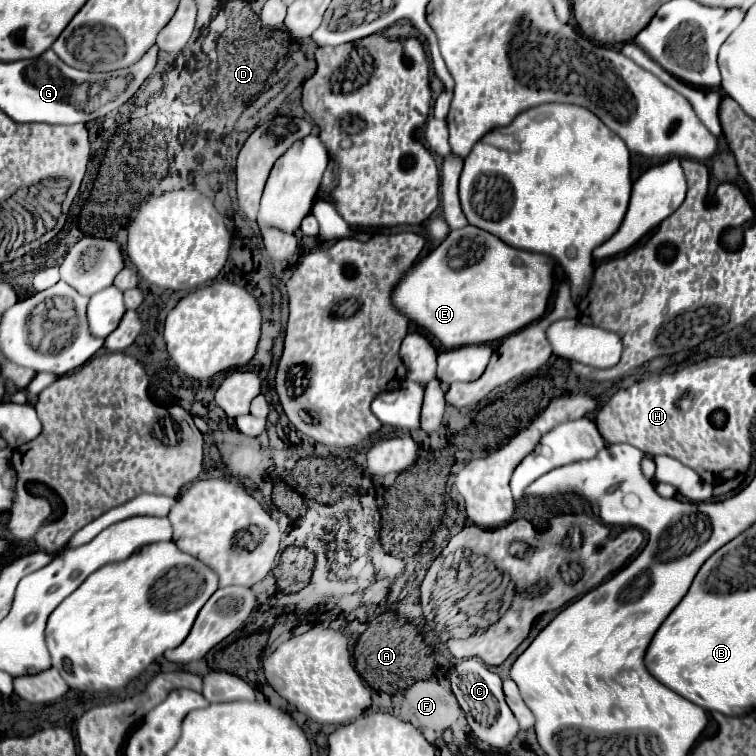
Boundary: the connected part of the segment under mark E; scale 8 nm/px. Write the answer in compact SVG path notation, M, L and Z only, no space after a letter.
M468 224L460 230L450 230L446 240L438 248L434 248L430 254L426 254L406 270L398 286L392 288L392 306L402 316L406 316L410 324L420 326L424 332L436 338L444 350L454 350L468 344L486 344L500 340L542 318L552 288L552 266L552 258L512 248L490 232Z

